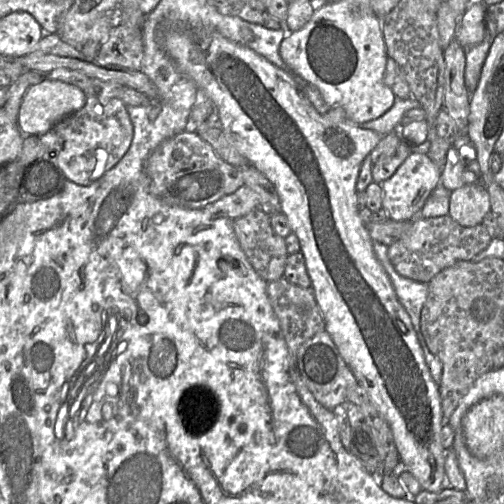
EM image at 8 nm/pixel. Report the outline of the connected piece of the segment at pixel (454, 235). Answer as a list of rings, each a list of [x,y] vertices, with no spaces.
[[[448,214],[432,218],[417,216],[410,221],[406,233],[388,246],[387,255],[399,275],[417,282],[428,283],[439,272],[456,263],[472,260],[491,240],[492,236],[483,224],[465,227]]]

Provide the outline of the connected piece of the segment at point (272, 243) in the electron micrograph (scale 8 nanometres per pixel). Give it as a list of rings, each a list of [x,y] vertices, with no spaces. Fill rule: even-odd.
[[[255,208],[248,214],[233,220],[233,227],[240,248],[255,272],[270,283],[283,277],[288,257],[285,239],[277,235],[270,224],[270,216],[260,208]]]

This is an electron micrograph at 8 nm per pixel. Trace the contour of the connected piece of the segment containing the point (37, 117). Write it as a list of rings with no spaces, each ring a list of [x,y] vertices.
[[[44,76],[35,81],[25,92],[20,104],[17,124],[24,135],[42,135],[64,117],[80,110],[86,103],[86,95],[79,87]]]

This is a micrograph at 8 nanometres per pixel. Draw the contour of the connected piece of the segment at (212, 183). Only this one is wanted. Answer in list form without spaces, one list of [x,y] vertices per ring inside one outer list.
[[[190,126],[184,132],[164,140],[156,147],[146,161],[145,172],[149,178],[149,192],[162,203],[179,208],[202,209],[244,185],[240,168],[220,158],[211,145],[196,133],[195,128],[190,128]]]

